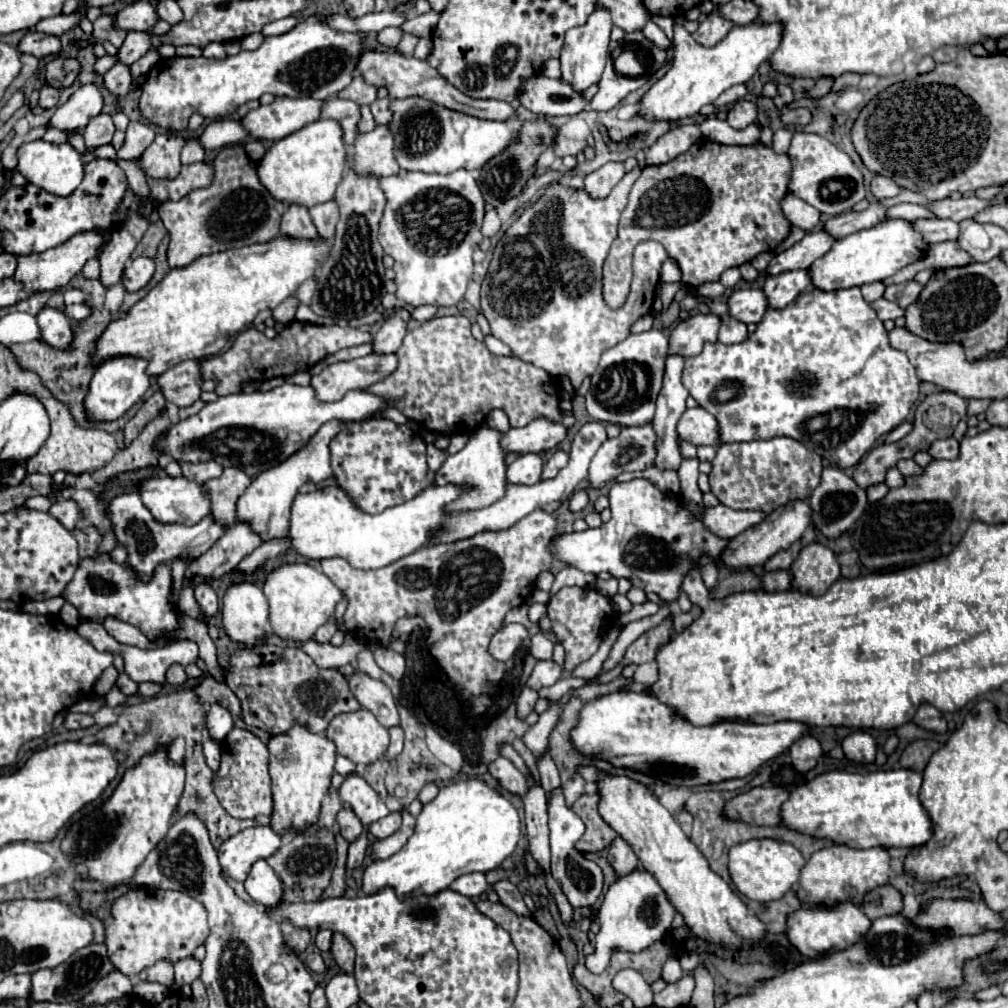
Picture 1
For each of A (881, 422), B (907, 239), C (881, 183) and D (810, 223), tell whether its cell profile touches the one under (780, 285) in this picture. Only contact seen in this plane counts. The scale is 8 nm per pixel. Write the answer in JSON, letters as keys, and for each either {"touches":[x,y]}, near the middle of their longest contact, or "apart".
{"A":{"touches":[789,302]},"B":{"touches":[810,276]},"C":"apart","D":"apart"}

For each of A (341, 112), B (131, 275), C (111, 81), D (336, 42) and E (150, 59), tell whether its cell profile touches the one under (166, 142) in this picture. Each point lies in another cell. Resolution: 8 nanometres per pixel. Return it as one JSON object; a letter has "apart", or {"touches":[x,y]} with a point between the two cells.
{"A":"apart","B":"apart","C":"apart","D":{"touches":[170,132]},"E":"apart"}

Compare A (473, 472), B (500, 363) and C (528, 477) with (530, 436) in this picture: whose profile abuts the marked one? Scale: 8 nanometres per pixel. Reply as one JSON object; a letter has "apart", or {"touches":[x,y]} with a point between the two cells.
{"A":{"touches":[503,444]},"B":{"touches":[536,417]},"C":{"touches":[532,452]}}

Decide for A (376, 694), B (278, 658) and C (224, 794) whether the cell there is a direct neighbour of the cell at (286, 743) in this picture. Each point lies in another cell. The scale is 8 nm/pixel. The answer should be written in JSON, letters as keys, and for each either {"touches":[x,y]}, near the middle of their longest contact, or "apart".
{"A":"apart","B":{"touches":[299,723]},"C":{"touches":[270,777]}}

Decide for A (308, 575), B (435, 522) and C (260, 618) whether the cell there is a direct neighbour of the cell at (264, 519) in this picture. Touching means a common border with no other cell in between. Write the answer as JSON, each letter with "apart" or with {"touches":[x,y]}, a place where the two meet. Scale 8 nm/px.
{"A":"apart","B":{"touches":[290,513]},"C":"apart"}

